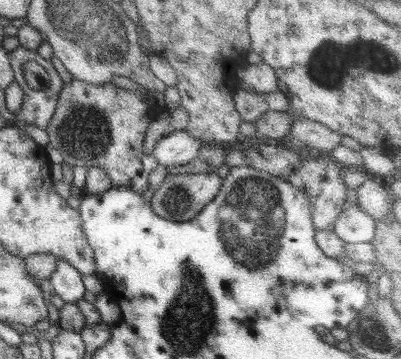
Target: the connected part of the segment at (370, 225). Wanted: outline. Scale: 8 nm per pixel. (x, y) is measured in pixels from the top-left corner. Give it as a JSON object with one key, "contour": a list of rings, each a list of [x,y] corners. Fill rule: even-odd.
{"contour":[[[347,203],[337,215],[334,233],[349,242],[371,242],[376,233],[375,219],[357,205]]]}

